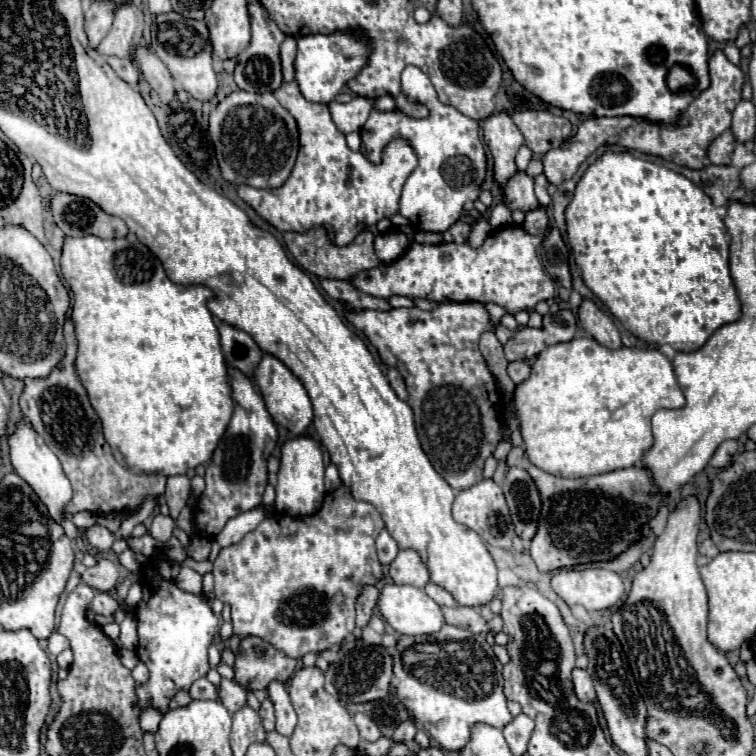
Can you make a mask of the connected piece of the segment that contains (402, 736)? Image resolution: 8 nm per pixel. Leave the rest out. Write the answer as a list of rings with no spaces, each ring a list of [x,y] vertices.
[[[402,722],[402,724],[394,730],[394,734],[392,734],[390,740],[394,740],[394,742],[408,742],[408,740],[412,740],[414,736],[416,736],[416,726],[414,726],[412,722]]]

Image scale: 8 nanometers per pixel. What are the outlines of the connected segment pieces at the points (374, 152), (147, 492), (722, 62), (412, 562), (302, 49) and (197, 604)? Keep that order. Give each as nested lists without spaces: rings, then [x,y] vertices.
[[[434,94],[432,114],[428,118],[416,120],[408,118],[402,112],[378,112],[372,110],[362,132],[362,142],[368,152],[368,160],[374,164],[382,162],[382,148],[396,136],[410,142],[418,156],[418,166],[408,176],[402,200],[400,214],[414,222],[416,230],[424,232],[444,232],[448,230],[462,214],[466,202],[474,202],[480,194],[480,184],[486,176],[486,152],[478,136],[478,122],[460,114],[452,106],[440,104]]]
[[[72,320],[64,322],[64,340],[66,340],[66,354],[58,362],[58,366],[54,366],[54,370],[46,378],[26,380],[26,386],[20,394],[22,414],[32,422],[36,432],[46,440],[46,444],[58,456],[64,468],[64,474],[72,484],[74,496],[64,508],[66,514],[76,514],[82,510],[88,510],[96,516],[114,514],[114,512],[132,514],[138,510],[138,506],[144,502],[146,496],[164,494],[166,478],[162,474],[136,476],[114,460],[110,446],[102,436],[100,418],[90,406],[86,390],[80,384],[80,378],[74,370],[76,336],[74,336]]]
[[[716,50],[710,60],[710,86],[680,114],[678,122],[674,124],[664,124],[664,122],[650,122],[632,116],[622,116],[620,120],[614,118],[588,118],[580,124],[578,132],[574,138],[564,142],[560,148],[554,148],[542,156],[544,160],[544,174],[550,184],[562,184],[564,180],[570,180],[578,166],[600,146],[606,144],[620,144],[630,150],[638,150],[642,154],[652,154],[660,156],[668,162],[674,162],[684,168],[694,168],[702,170],[704,168],[704,158],[708,152],[708,146],[714,138],[718,138],[722,132],[730,128],[732,112],[736,104],[742,100],[742,84],[744,84],[744,72],[740,66],[732,64],[722,50]]]
[[[400,550],[398,556],[390,562],[388,572],[396,584],[410,584],[416,588],[424,588],[424,584],[430,582],[428,570],[414,550]]]
[[[334,32],[334,34],[310,34],[298,38],[298,54],[294,60],[296,68],[296,82],[300,92],[310,102],[332,102],[334,96],[346,86],[350,78],[354,78],[362,66],[368,62],[368,46],[366,40],[354,36],[354,32]]]
[[[154,562],[142,566],[142,592],[144,596],[136,606],[140,638],[136,652],[148,666],[150,680],[144,686],[136,686],[136,694],[140,696],[140,708],[152,704],[154,708],[166,712],[168,700],[172,700],[178,690],[188,690],[194,680],[206,676],[210,670],[208,648],[220,628],[220,620],[214,616],[210,598],[204,592],[192,594],[180,590],[174,580],[164,580],[156,574]]]

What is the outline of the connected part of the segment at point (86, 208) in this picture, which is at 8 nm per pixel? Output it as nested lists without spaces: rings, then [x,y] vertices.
[[[58,192],[52,198],[50,206],[52,206],[52,214],[54,214],[54,220],[56,220],[58,228],[66,236],[88,236],[88,234],[94,234],[98,238],[124,238],[128,234],[128,226],[124,224],[124,220],[106,214],[98,204],[94,204],[88,198],[80,198],[80,196],[74,196],[74,194]]]

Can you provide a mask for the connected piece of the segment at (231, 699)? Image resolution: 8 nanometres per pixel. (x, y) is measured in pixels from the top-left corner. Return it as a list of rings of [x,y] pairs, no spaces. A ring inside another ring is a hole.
[[[222,678],[218,686],[218,698],[228,712],[236,712],[236,708],[242,708],[246,704],[246,690],[240,684]]]

